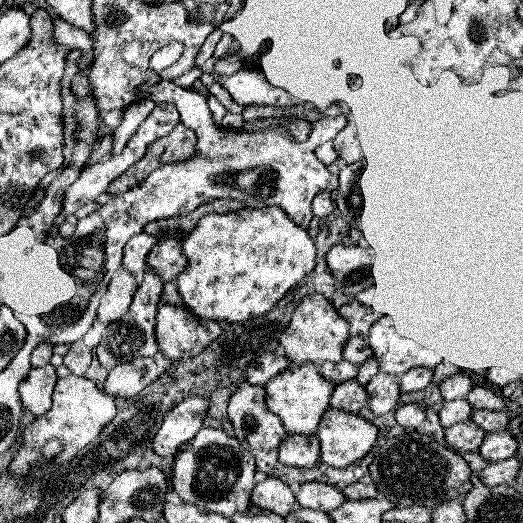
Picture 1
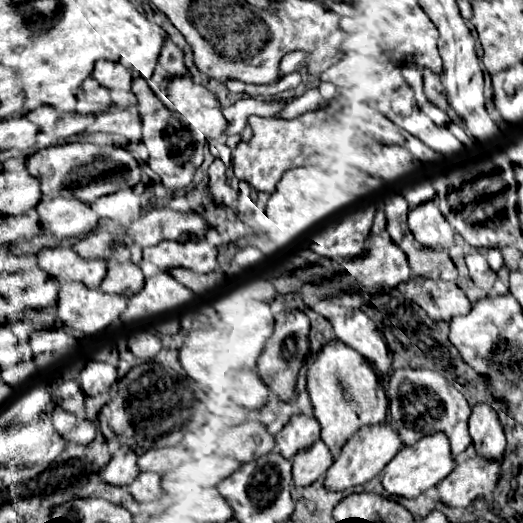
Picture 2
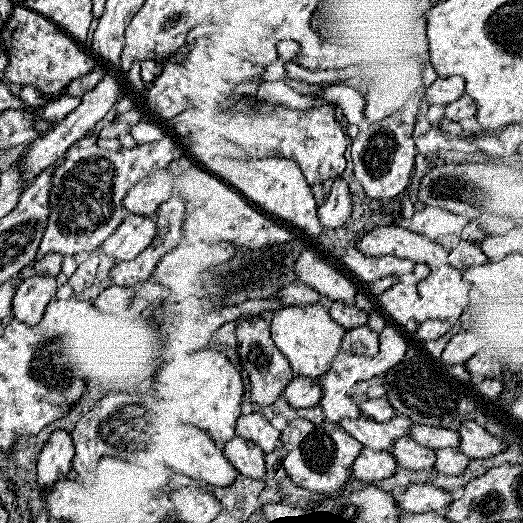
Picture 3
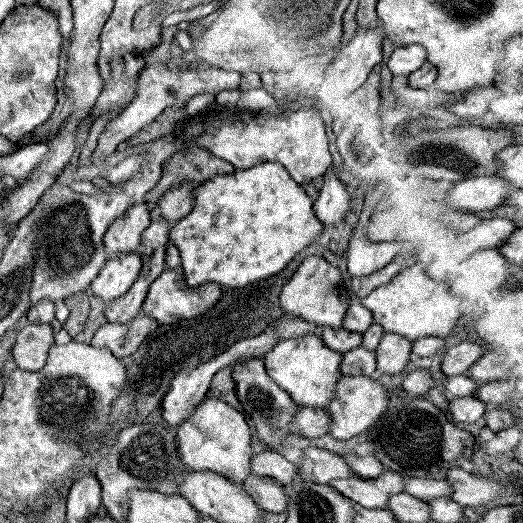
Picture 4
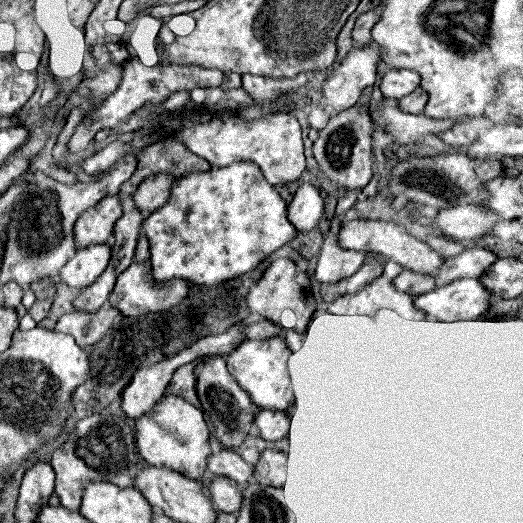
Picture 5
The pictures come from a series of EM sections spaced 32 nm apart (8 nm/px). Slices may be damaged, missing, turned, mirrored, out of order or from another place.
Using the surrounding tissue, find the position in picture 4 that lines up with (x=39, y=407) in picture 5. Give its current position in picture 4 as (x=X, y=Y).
(x=81, y=421)

